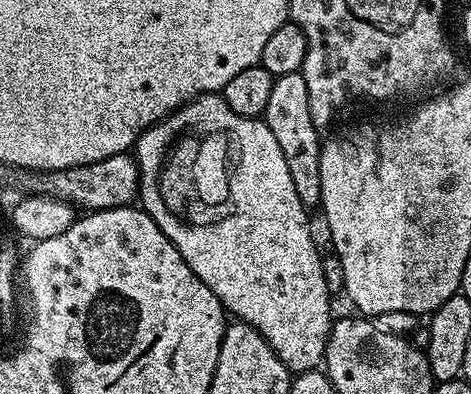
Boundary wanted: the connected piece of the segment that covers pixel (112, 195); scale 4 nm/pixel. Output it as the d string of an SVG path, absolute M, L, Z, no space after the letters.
M132 154L112 155L103 161L95 161L87 165L78 167L68 167L62 171L46 171L40 175L37 173L30 174L28 190L33 193L44 192L44 194L55 198L62 199L64 203L71 204L74 209L80 209L82 212L106 211L116 207L128 207L138 198L139 184L137 182L137 161Z

